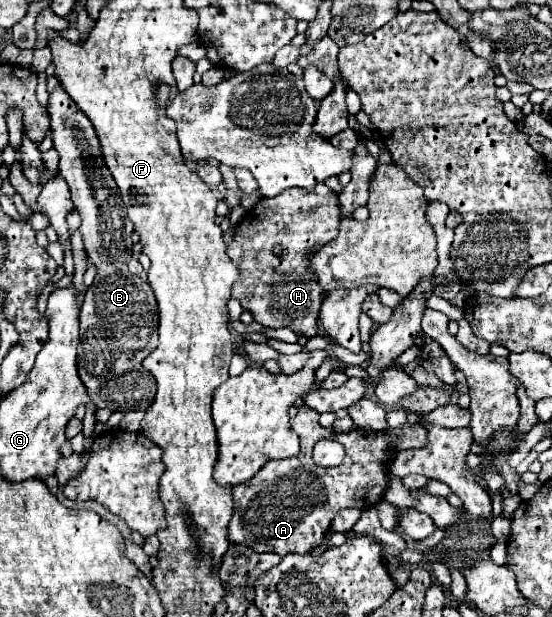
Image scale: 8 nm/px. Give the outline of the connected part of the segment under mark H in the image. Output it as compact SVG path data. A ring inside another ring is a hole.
M317 185L313 191L305 191L299 187L285 189L275 197L261 197L239 221L235 227L235 239L227 247L227 255L231 261L239 267L239 281L233 283L233 297L241 301L243 309L247 309L257 323L263 327L289 327L299 337L315 337L319 323L317 315L325 297L325 291L321 291L321 285L317 283L317 275L309 271L309 255L313 251L321 249L325 243L333 241L339 233L339 203L337 195L327 185ZM275 249L281 249L277 255Z

